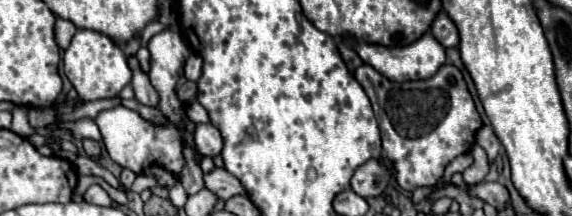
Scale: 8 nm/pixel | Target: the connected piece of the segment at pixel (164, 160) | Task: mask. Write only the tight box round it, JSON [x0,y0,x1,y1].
[95,105,183,187]

